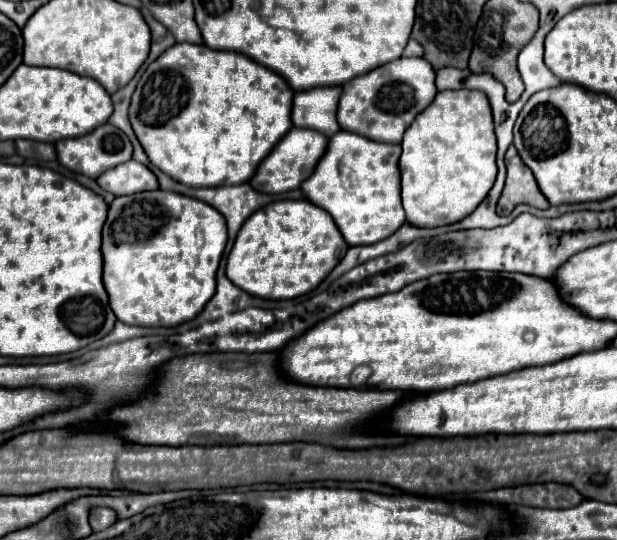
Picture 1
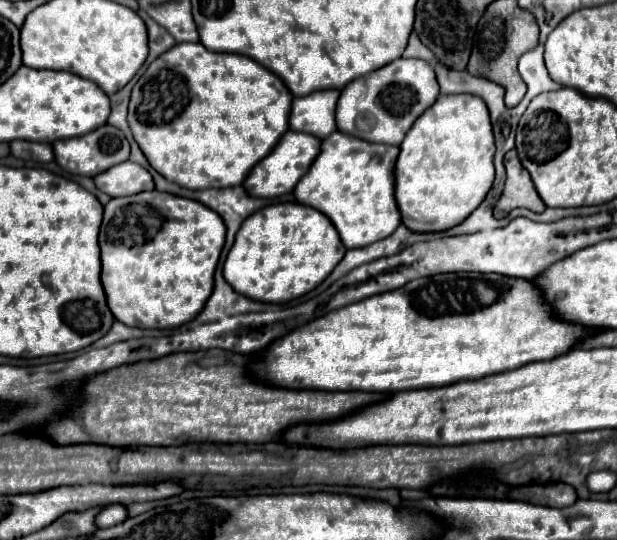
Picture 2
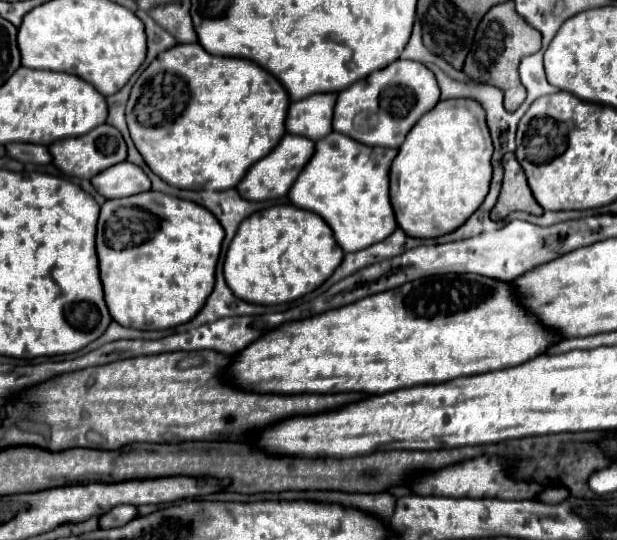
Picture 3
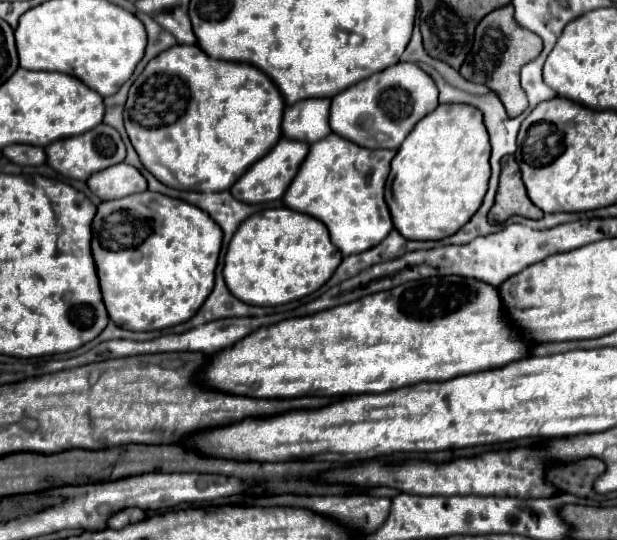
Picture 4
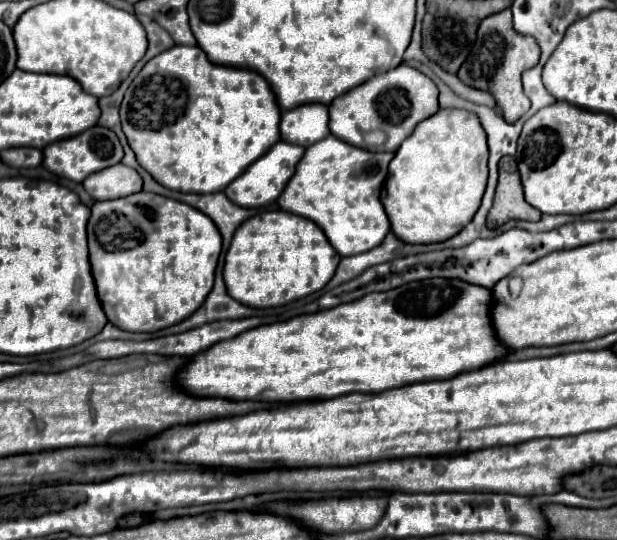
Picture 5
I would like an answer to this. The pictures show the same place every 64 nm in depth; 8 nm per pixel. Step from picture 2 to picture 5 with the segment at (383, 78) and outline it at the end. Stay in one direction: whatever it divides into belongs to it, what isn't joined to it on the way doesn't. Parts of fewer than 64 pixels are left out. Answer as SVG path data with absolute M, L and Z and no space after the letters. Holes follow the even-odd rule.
M396 66L370 78L354 90L330 102L330 132L348 144L370 152L396 152L398 146L414 132L416 124L438 112L436 84L410 66Z

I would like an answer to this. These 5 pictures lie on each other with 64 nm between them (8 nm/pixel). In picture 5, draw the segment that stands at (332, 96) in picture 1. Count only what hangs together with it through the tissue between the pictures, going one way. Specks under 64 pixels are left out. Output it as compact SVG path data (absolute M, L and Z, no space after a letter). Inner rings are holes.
M304 104L286 110L280 120L280 140L308 148L328 136L328 108L324 104Z

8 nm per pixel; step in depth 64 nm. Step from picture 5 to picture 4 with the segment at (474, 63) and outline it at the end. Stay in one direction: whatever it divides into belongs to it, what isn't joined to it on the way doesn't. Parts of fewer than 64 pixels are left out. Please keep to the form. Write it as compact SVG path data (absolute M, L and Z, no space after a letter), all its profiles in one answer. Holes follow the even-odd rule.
M512 4L498 8L484 16L476 28L476 38L470 54L466 56L460 74L476 84L486 84L502 100L508 116L520 116L528 108L528 98L520 86L520 70L528 60L534 60L542 52L540 36L524 30L514 20Z

